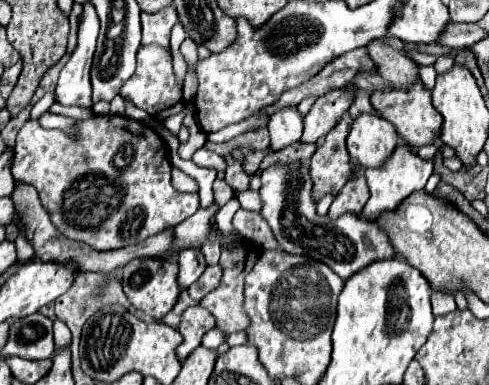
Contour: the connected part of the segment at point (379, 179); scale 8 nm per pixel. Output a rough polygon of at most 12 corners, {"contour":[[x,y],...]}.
{"contour":[[398,142],[380,168],[366,170],[370,198],[376,220],[404,196],[422,190],[434,158],[422,160]]}

